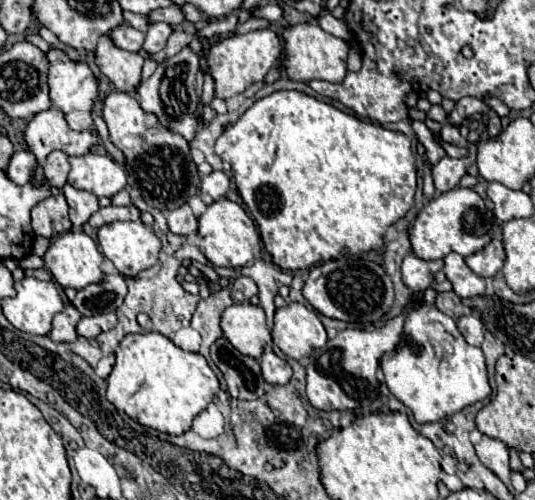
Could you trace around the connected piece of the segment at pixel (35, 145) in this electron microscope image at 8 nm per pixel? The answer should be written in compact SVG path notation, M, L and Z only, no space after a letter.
M58 108L38 112L34 120L26 126L24 138L37 160L33 179L35 185L47 181L43 165L46 156L52 150L62 150L68 156L82 156L82 154L88 154L100 142L96 132L72 130L66 122L64 112Z

